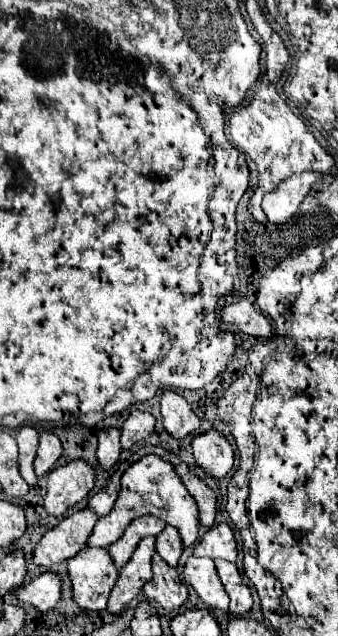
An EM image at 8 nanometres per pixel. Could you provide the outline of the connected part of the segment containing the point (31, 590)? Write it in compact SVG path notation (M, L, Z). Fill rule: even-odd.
M43 572L37 578L33 578L31 582L23 584L17 590L17 598L23 604L29 602L37 610L47 612L59 602L61 586L63 586L63 578L57 572Z

